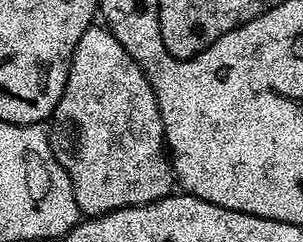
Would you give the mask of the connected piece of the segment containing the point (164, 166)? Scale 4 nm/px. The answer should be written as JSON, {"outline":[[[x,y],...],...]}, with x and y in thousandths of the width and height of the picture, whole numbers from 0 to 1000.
{"outline":[[[307,103],[257,153],[218,368],[178,463],[178,508],[211,541],[238,541],[238,558],[208,558],[175,537],[165,570],[185,661],[208,682],[238,752],[244,831],[257,831],[267,893],[347,888],[389,864],[505,839],[571,802],[568,678],[541,587],[535,467],[521,450],[515,388],[455,252],[389,186],[353,112]]]}

